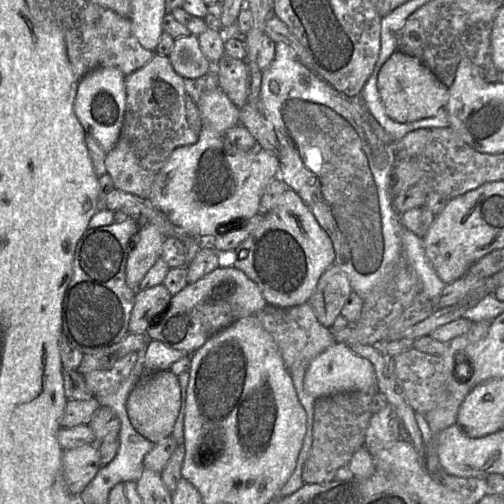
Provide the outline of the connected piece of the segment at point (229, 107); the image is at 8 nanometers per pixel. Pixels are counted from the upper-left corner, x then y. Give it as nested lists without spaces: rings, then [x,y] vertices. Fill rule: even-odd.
[[[219,87],[204,90],[196,104],[203,122],[221,134],[240,124],[239,108]]]

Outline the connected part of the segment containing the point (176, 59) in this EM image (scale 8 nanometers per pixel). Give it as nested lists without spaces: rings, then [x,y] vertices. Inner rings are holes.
[[[194,35],[175,39],[168,57],[175,72],[184,79],[206,76],[212,66]]]

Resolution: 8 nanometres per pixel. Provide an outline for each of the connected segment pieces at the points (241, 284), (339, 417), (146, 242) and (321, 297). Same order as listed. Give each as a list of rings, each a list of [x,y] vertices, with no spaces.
[[[218,267],[202,279],[189,283],[172,296],[163,319],[146,334],[166,346],[191,356],[212,336],[239,319],[256,315],[267,305],[258,286],[235,267]]]
[[[372,387],[362,391],[336,392],[315,398],[313,442],[302,471],[304,484],[322,484],[333,480],[337,470],[363,446],[372,415],[370,403],[377,392],[377,387]]]
[[[149,222],[141,224],[126,261],[126,282],[129,287],[139,289],[141,280],[160,257],[166,238],[155,225]]]
[[[332,265],[320,277],[308,303],[319,323],[330,328],[352,292],[347,275],[337,265]]]

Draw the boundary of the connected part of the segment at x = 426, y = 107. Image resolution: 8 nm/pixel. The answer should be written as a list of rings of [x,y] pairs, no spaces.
[[[397,50],[379,72],[378,90],[386,114],[400,123],[417,121],[445,111],[449,99],[449,88],[426,65]]]

